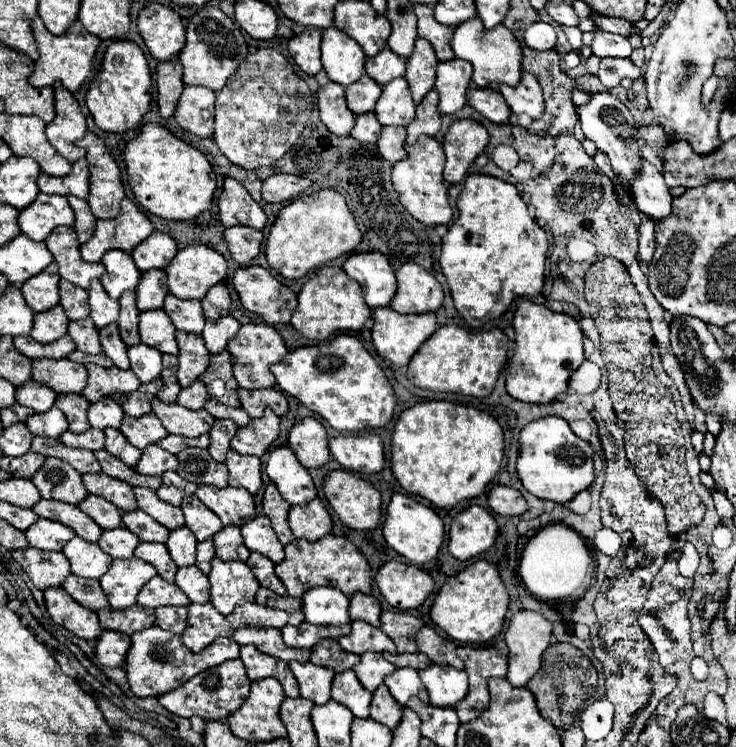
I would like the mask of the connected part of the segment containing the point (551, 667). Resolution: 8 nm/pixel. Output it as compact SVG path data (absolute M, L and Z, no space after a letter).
M551 644L543 652L543 662L539 672L527 682L527 688L533 692L537 708L543 718L551 720L557 730L567 730L575 724L579 708L585 708L597 688L597 672L591 666L589 658L571 644Z

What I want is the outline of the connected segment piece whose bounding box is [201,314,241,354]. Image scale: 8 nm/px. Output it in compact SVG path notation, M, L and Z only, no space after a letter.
M231 314L229 316L223 316L219 320L205 320L205 328L201 332L201 338L205 340L205 348L211 354L225 350L227 340L231 336L235 336L235 332L239 330L239 326L241 324Z

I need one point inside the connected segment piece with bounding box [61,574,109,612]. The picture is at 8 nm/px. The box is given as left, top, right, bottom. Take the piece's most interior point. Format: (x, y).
(87, 592)

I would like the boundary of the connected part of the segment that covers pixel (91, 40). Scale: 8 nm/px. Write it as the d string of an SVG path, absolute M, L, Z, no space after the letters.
M37 16L35 20L31 20L31 30L37 42L37 50L39 50L39 60L33 66L33 72L29 76L29 84L35 88L43 88L43 86L53 86L53 82L61 82L69 92L75 92L85 78L91 74L91 64L95 58L95 50L99 46L99 38L89 34L83 24L79 20L71 22L67 32L63 36L53 36L43 20Z

